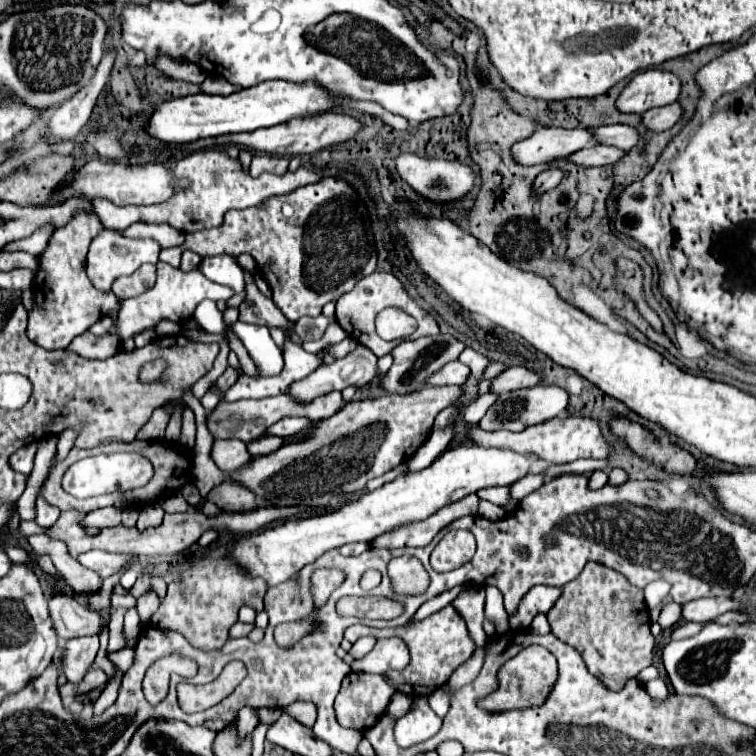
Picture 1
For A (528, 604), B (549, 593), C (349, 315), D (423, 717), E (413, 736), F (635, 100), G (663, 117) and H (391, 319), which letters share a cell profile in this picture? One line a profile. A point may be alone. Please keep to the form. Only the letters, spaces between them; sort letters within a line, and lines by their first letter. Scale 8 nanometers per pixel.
A B
C
D E
F
G
H

